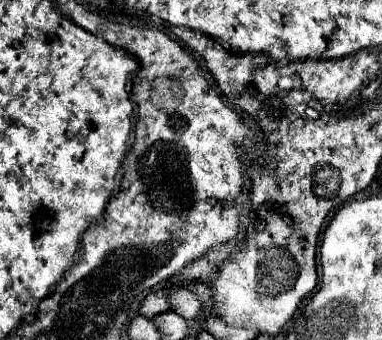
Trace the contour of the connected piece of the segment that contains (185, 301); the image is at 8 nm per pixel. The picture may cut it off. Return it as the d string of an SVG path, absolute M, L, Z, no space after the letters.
M173 288L171 290L171 310L181 314L187 320L197 320L199 314L203 312L203 304L187 288Z

